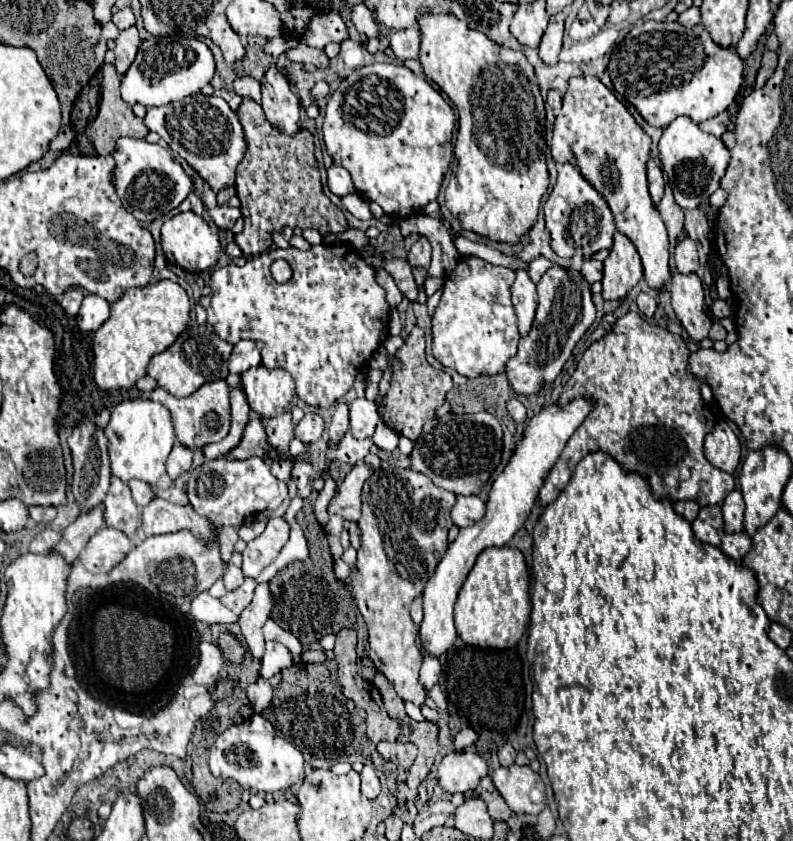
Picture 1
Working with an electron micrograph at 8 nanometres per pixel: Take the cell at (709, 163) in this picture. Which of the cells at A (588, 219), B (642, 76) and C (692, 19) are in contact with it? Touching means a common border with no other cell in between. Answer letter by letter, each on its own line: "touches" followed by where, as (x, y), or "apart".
A: apart
B: touches (681, 115)
C: apart

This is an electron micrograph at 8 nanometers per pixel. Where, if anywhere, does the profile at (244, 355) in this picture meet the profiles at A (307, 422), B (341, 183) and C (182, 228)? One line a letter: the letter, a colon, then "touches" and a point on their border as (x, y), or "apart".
A: apart
B: apart
C: apart

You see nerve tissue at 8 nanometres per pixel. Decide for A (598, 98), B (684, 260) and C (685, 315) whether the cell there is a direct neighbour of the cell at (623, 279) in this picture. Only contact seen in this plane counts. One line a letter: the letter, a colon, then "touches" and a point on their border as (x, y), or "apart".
A: touches (635, 249)
B: apart
C: apart

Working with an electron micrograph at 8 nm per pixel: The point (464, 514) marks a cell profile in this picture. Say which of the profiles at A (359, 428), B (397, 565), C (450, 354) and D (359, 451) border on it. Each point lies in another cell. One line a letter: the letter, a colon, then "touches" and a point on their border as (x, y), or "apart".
A: apart
B: touches (450, 510)
C: apart
D: apart

